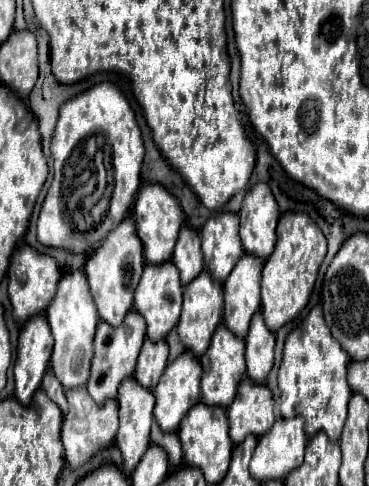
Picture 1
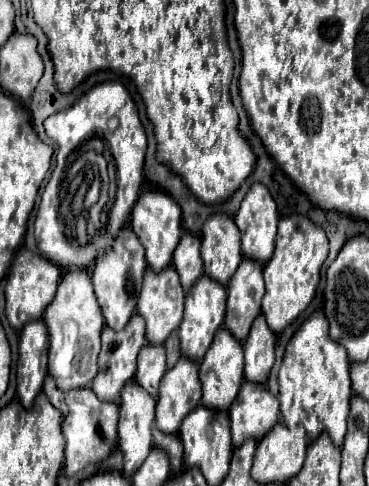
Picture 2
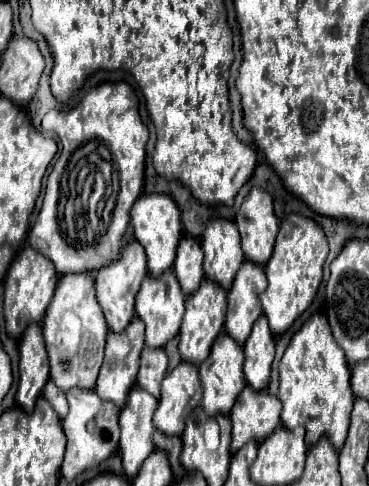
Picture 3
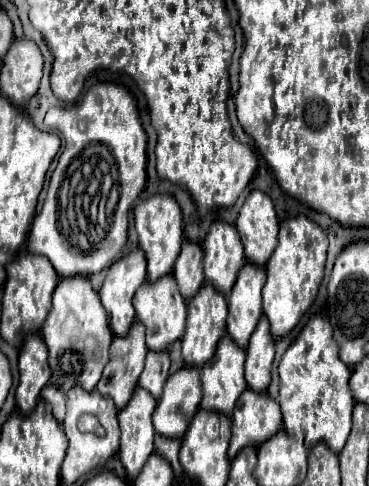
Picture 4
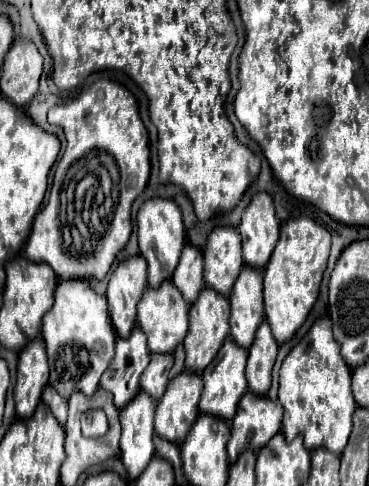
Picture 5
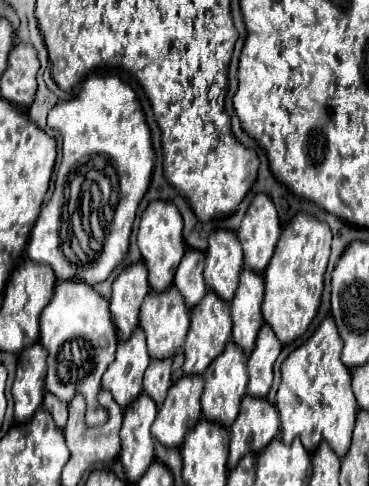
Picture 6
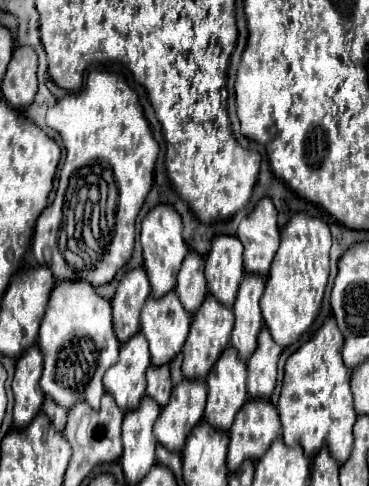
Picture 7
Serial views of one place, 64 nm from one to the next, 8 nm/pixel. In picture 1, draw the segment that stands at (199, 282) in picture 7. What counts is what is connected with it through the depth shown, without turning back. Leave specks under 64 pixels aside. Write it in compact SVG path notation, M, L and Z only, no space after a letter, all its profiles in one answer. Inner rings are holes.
M182 226L176 248L172 252L172 262L178 266L184 286L202 272L204 258L200 250L200 236L194 228Z

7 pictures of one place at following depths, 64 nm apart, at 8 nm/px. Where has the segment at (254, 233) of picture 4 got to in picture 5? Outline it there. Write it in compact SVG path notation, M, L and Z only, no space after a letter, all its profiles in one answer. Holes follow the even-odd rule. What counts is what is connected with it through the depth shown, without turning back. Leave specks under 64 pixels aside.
M254 194L238 224L238 232L242 236L244 262L262 270L268 264L268 258L276 246L278 230L280 222L276 218L270 194Z

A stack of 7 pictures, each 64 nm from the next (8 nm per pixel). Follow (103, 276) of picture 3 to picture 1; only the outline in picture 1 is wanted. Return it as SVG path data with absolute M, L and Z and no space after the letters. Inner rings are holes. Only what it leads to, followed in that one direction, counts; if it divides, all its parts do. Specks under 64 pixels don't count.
M128 216L112 232L108 232L108 236L100 242L100 246L92 254L86 256L86 262L84 262L84 274L88 278L98 314L110 326L120 326L126 312L132 308L134 288L138 286L142 270L144 270L142 240L136 232L134 218Z

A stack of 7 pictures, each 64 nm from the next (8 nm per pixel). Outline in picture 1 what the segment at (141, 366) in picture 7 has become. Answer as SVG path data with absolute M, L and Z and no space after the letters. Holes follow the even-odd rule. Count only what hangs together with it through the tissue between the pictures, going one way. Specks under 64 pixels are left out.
M132 308L132 312L128 312L128 316L124 318L124 324L120 324L120 328L112 328L106 322L98 324L96 336L94 336L92 368L90 368L90 376L86 382L88 394L92 396L92 400L96 400L96 404L102 404L108 398L116 398L120 382L134 374L136 358L142 348L144 336L146 336L146 322L140 316L140 312L136 312L134 308Z

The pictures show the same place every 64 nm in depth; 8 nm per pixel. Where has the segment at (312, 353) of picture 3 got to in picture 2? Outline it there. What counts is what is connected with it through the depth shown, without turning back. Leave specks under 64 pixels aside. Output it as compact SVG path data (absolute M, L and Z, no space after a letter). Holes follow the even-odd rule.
M316 310L290 338L280 366L280 412L286 424L300 422L306 428L308 440L316 440L320 432L328 432L330 440L340 446L346 434L346 418L350 410L350 360L336 340L330 338L328 320L322 310Z

